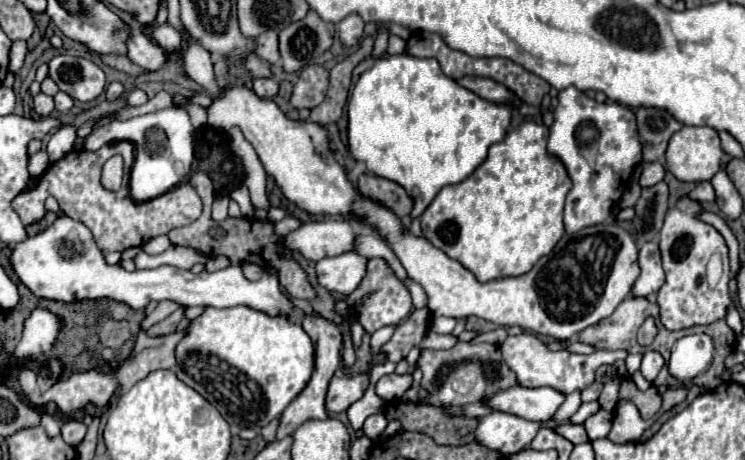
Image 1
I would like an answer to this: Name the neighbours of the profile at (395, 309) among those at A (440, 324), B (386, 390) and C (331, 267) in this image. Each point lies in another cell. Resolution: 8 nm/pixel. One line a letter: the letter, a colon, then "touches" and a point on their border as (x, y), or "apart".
A: apart
B: apart
C: touches (360, 281)

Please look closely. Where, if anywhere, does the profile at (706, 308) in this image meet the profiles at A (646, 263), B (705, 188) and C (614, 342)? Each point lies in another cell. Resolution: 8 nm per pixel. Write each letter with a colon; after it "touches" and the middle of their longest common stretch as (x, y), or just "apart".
A: touches (661, 266)
B: touches (692, 200)
C: touches (659, 309)

